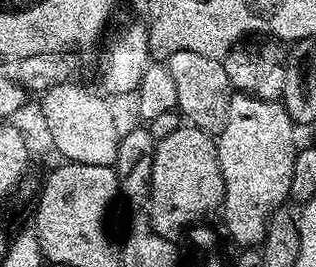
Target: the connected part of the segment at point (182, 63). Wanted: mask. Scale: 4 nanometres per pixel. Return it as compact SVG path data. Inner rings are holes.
M181 50L172 52L169 58L165 59L165 63L168 72L172 74L173 83L176 84L177 113L197 130L202 130L211 136L221 134L230 118L232 97L222 59L200 56L200 52L191 50Z

